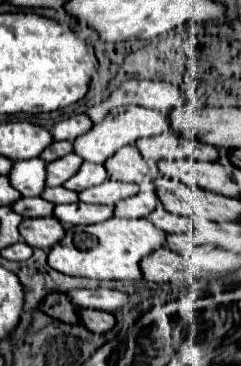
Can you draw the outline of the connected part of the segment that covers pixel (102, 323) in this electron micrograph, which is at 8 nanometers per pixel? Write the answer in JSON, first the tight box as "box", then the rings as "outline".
{"box":[83,310,116,333],"outline":[[[83,310],[85,316],[85,326],[91,328],[92,332],[105,333],[112,329],[116,323],[115,317],[111,313],[99,310]]]}

